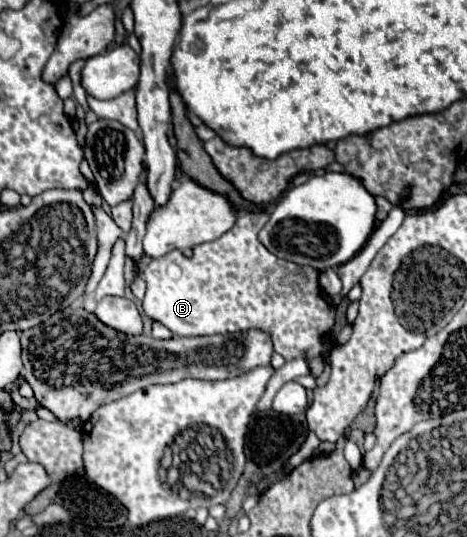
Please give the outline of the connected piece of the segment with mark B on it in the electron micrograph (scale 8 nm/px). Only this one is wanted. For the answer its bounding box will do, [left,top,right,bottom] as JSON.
[143,209,335,365]

